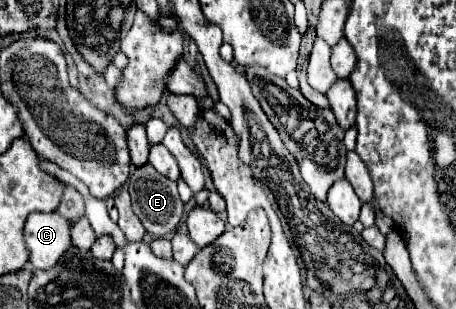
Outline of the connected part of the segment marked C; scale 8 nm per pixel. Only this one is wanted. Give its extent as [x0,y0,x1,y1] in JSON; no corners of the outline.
[23,212,71,268]

